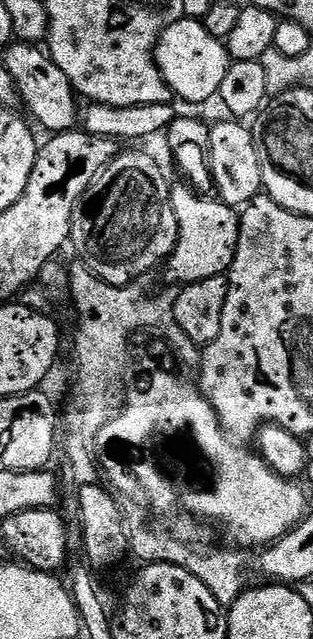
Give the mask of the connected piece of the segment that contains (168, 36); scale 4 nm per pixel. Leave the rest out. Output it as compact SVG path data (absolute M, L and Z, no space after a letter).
M176 17L172 26L162 27L159 39L155 45L155 63L159 69L159 75L163 83L169 87L176 99L184 98L187 102L207 102L214 99L221 88L221 80L225 80L225 72L231 66L231 57L227 55L227 47L219 42L203 27L204 23L197 18Z

